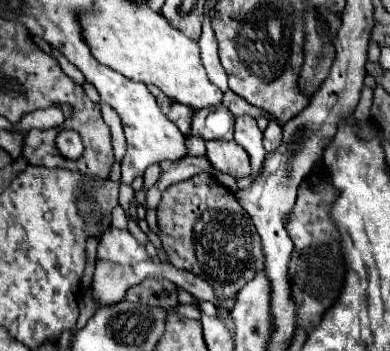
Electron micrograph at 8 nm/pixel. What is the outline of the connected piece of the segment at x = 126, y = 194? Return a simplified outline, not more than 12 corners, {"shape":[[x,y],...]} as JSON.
{"shape":[[120,180],[120,206],[127,216],[134,190]]}

